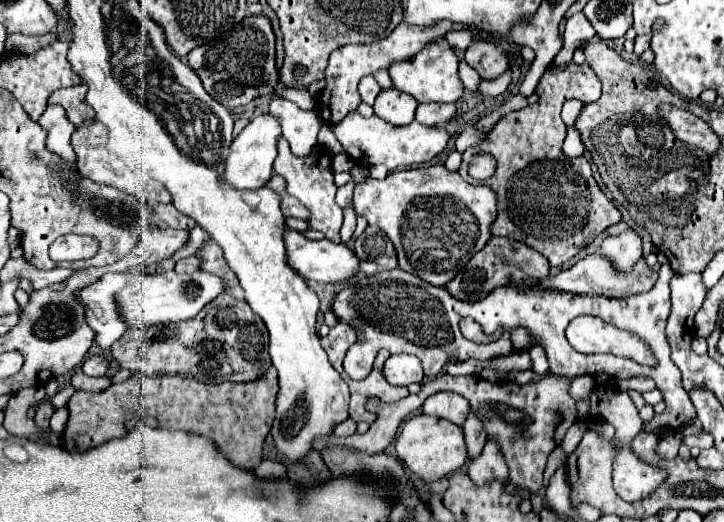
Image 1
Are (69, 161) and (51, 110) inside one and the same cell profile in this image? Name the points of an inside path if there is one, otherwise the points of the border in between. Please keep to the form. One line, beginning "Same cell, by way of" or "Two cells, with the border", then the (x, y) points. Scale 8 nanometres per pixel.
Same cell, by way of (59, 127)

